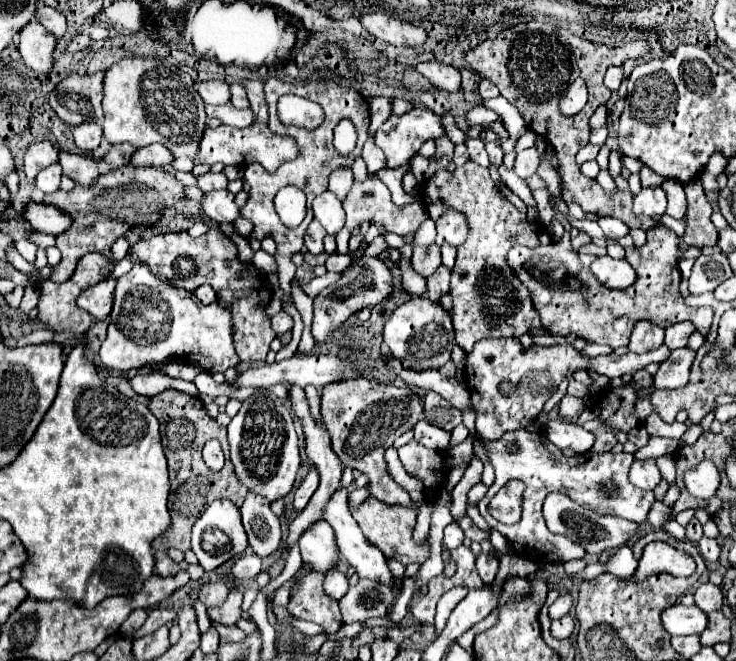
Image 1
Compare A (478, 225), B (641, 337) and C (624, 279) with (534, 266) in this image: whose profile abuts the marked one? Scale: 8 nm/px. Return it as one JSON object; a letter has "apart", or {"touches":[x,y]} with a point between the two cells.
{"A":{"touches":[524,283]},"B":{"touches":[641,320]},"C":{"touches":[615,288]}}

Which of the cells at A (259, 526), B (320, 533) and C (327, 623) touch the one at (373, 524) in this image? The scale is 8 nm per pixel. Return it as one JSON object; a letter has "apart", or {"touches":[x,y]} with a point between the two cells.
{"A":"apart","B":"apart","C":"apart"}

